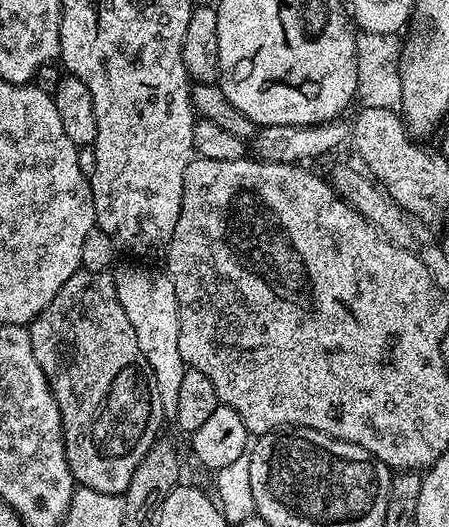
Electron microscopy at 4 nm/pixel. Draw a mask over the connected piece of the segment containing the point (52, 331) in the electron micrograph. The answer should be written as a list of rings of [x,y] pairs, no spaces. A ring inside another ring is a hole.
[[[81,269],[63,287],[59,295],[43,307],[43,311],[27,328],[31,335],[31,351],[35,351],[35,363],[43,367],[43,375],[55,395],[55,403],[61,416],[61,430],[67,451],[67,463],[71,467],[74,482],[82,489],[94,489],[104,493],[124,494],[135,467],[147,455],[147,451],[159,440],[157,433],[163,421],[156,379],[152,369],[139,349],[135,330],[120,306],[113,282],[114,274],[92,273]]]

